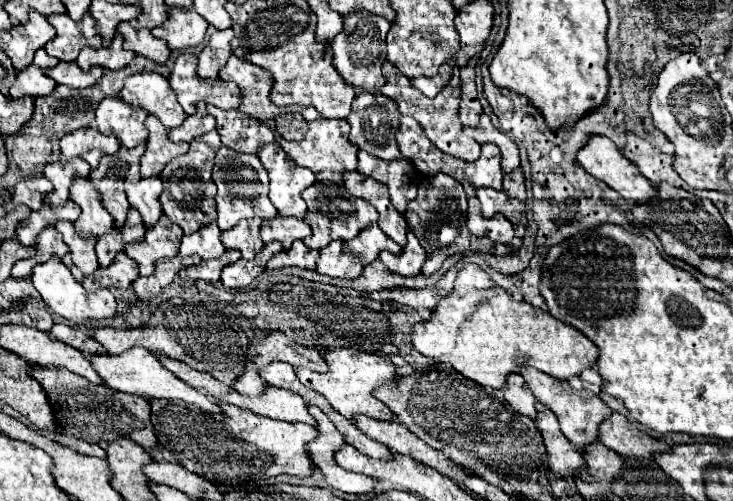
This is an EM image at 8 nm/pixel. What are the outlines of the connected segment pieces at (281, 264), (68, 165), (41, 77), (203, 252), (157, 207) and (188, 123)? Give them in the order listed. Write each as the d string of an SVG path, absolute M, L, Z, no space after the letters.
M297 240L287 252L279 252L273 258L275 268L285 268L285 266L299 266L305 270L315 270L315 262L319 258L319 250L309 250L301 240Z
M69 160L69 162L53 162L45 166L45 178L51 180L53 192L45 196L47 206L63 206L69 200L69 188L77 178L89 178L89 164L85 160Z
M31 64L31 66L27 66L25 70L21 70L21 72L17 74L17 80L15 80L15 84L11 86L9 94L11 94L11 98L15 98L15 100L19 100L19 98L23 98L23 96L37 98L37 96L47 96L47 94L51 94L51 92L55 90L55 86L57 86L55 80L51 80L51 78L43 72L43 68Z
M215 222L203 226L195 234L181 238L181 248L179 248L181 256L199 254L203 260L211 260L211 258L219 258L223 252L225 248L221 244L221 230Z
M159 176L141 178L139 184L127 184L127 186L125 186L129 204L139 210L139 214L143 216L143 222L145 222L147 228L149 228L151 224L155 224L155 220L159 220L159 216L163 216L161 204L159 204L161 188L163 188L163 186L161 186Z
M204 101L198 102L195 114L187 116L179 128L169 130L169 140L191 142L197 136L203 136L203 134L215 130L215 118L211 114L207 114L206 106Z

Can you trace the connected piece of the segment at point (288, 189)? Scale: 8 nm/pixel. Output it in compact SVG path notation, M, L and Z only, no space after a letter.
M279 144L263 146L259 150L259 160L269 172L269 198L279 210L279 216L305 218L307 204L301 198L301 192L313 184L307 184L307 176L313 180L313 172L293 164L293 160L283 152L283 148L279 148Z

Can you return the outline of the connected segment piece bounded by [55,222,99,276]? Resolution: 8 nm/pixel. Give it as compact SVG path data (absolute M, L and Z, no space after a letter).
M57 222L55 228L61 232L63 240L67 242L71 258L73 258L73 264L85 276L89 276L91 272L95 272L95 268L99 266L97 264L97 256L95 256L95 240L83 240L83 238L79 238L77 232L73 230L71 222Z

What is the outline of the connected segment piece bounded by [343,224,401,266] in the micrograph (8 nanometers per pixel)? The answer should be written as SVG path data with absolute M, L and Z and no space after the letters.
M377 224L365 228L357 238L345 242L343 246L345 246L343 250L353 254L353 256L357 256L363 266L371 264L379 256L381 250L389 250L391 254L399 254L401 252L401 246L395 244L391 238L387 238L385 232Z

